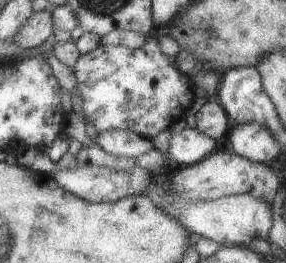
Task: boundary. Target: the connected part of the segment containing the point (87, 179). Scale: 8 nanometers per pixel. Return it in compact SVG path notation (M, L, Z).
M89 163L71 170L58 167L50 176L63 191L92 204L116 202L127 196L142 194L146 185L155 179L152 173L137 166L130 171L116 171L110 167L91 166Z

